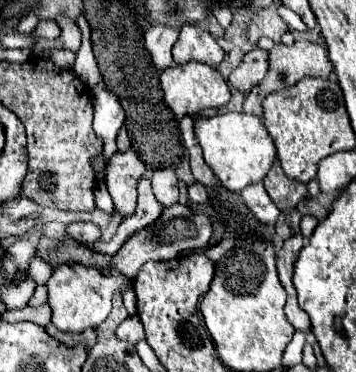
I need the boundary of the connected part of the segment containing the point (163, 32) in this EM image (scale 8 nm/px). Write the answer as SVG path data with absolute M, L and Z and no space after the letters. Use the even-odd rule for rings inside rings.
M148 24L146 30L146 50L158 68L172 66L172 46L178 40L178 30L162 24Z

